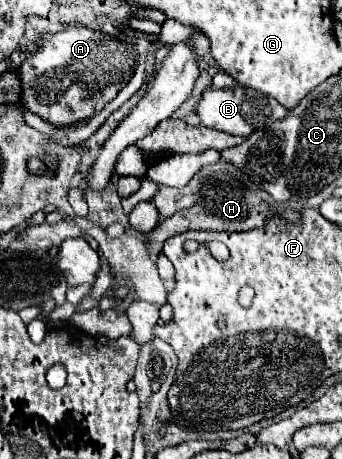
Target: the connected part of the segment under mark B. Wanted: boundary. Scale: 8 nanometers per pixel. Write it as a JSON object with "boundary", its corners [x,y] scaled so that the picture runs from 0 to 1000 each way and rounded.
{"boundary":[[[673,190],[673,194],[602,194],[591,216],[573,229],[573,251],[596,277],[655,285],[673,294],[725,298],[737,290],[737,268],[801,268],[842,251],[842,237],[825,233],[807,216],[789,216],[737,190]]]}

